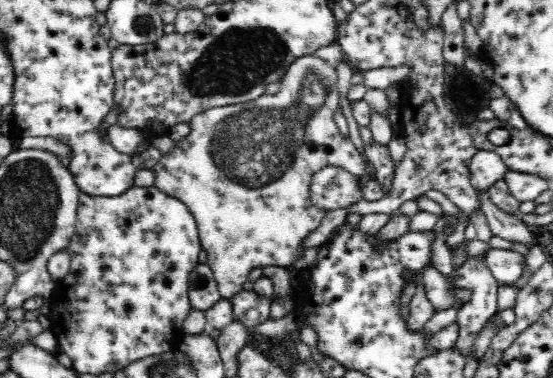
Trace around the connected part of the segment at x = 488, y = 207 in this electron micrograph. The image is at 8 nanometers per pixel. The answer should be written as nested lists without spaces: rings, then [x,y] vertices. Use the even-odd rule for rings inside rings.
[[[487,191],[478,193],[478,199],[488,226],[495,236],[509,240],[513,244],[523,244],[527,248],[533,246],[533,233],[529,230],[529,226],[521,221],[519,215],[512,215],[497,208],[497,205],[489,199]]]

